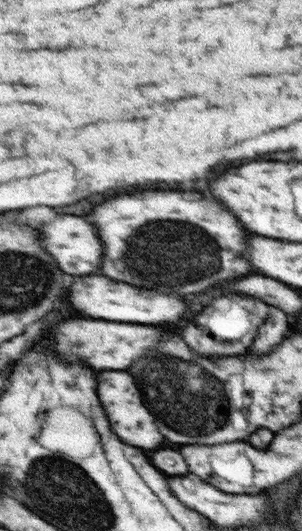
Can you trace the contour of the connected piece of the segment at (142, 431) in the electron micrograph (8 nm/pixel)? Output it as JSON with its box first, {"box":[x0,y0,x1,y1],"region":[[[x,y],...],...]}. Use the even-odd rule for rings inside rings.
{"box":[101,371,163,449],"region":[[[101,371],[101,401],[105,401],[105,409],[109,409],[109,421],[113,421],[117,437],[125,437],[129,445],[155,449],[163,441],[163,435],[153,425],[151,413],[141,403],[141,393],[135,385],[135,379],[127,371]]]}

